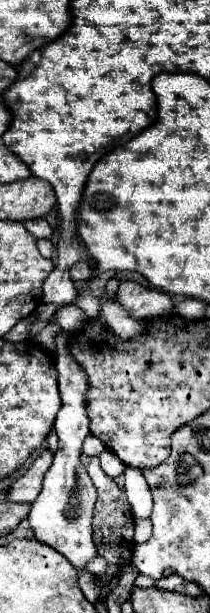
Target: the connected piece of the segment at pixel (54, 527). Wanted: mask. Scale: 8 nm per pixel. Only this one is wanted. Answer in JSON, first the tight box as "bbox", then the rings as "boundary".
{"bbox":[29,325,97,569],"boundary":[[[57,325],[57,333],[53,339],[55,339],[53,357],[55,357],[55,367],[59,371],[59,393],[61,393],[61,403],[63,403],[55,419],[55,431],[59,435],[59,449],[55,453],[53,465],[45,473],[43,491],[39,493],[37,501],[31,505],[29,525],[35,531],[35,539],[47,543],[49,547],[65,555],[73,563],[73,567],[79,569],[97,557],[97,547],[93,543],[93,533],[91,533],[91,517],[95,511],[97,493],[91,483],[91,477],[81,465],[81,445],[83,445],[83,439],[91,433],[87,407],[85,407],[89,385],[87,385],[87,375],[83,373],[83,367],[71,355],[71,335]]]}

